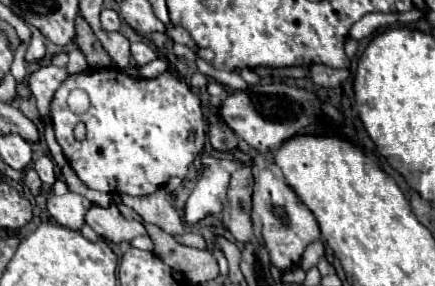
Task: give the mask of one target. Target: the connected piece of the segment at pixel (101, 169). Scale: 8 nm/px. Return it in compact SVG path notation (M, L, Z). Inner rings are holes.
M87 71L81 75L73 75L57 89L51 103L51 121L55 127L57 143L63 147L67 163L73 167L77 177L91 189L97 191L115 191L127 195L149 195L163 187L169 177L185 179L189 173L189 165L203 151L205 145L205 119L201 111L201 101L191 93L189 85L173 73L165 71L157 79L133 79L121 71ZM73 89L87 89L91 97L91 109L83 115L75 115L67 107L67 95ZM83 121L87 127L87 139L77 141L73 137L73 127Z

